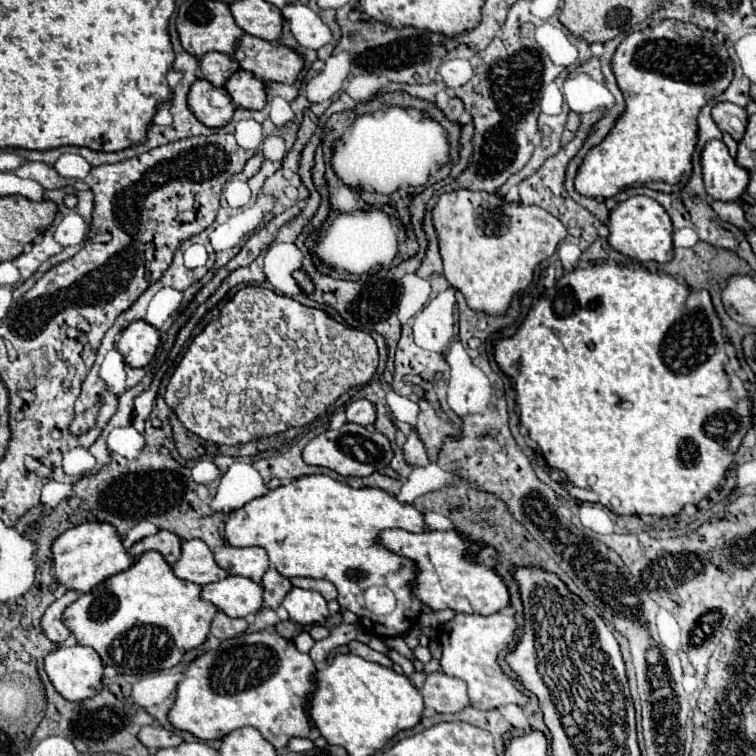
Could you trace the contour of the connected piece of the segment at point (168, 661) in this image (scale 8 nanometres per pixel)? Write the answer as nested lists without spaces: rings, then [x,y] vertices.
[[[149,550],[141,554],[135,560],[135,566],[131,566],[129,570],[113,574],[111,578],[95,586],[95,590],[81,594],[79,600],[75,600],[65,610],[63,622],[75,634],[79,644],[95,648],[97,654],[103,658],[103,664],[117,666],[119,674],[157,672],[157,670],[177,666],[187,650],[193,650],[207,640],[217,606],[211,602],[205,602],[201,598],[201,590],[203,586],[177,578],[173,574],[171,564],[167,564],[159,552]]]

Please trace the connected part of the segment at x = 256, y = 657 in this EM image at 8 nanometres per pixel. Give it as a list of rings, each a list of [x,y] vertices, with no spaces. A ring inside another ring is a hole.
[[[275,630],[249,632],[239,638],[223,640],[219,648],[205,652],[187,668],[185,680],[177,686],[177,698],[169,710],[169,720],[177,730],[187,730],[199,740],[219,740],[229,732],[253,726],[277,748],[283,750],[293,736],[309,736],[309,694],[315,690],[315,664],[309,654],[303,654],[287,638],[281,638]]]

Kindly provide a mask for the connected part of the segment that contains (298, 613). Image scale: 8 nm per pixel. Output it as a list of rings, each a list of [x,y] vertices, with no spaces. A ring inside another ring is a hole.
[[[293,588],[281,606],[289,612],[289,620],[293,620],[301,626],[323,624],[329,616],[325,598],[315,590]]]

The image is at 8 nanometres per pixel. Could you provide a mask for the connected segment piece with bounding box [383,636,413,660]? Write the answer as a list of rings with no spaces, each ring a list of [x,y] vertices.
[[[395,636],[395,638],[383,638],[383,642],[385,642],[387,646],[391,646],[393,650],[397,650],[401,656],[405,656],[405,658],[413,660],[413,652],[409,650],[409,646],[405,644],[405,640],[403,640],[401,636]]]

